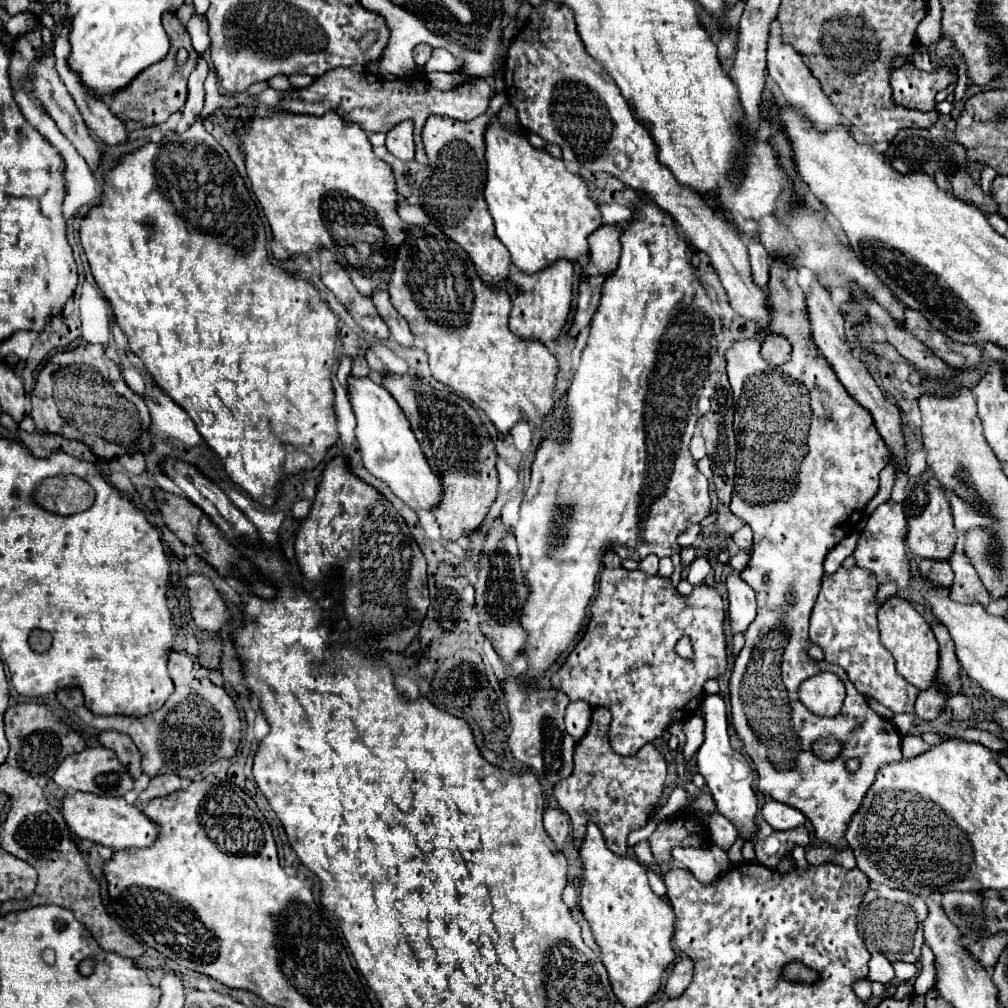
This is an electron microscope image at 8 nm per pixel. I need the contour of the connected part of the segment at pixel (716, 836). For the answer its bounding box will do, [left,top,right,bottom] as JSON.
[708,812,738,852]

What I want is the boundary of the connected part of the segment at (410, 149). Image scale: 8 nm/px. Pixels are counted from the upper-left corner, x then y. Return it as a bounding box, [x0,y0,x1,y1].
[386,122,414,160]

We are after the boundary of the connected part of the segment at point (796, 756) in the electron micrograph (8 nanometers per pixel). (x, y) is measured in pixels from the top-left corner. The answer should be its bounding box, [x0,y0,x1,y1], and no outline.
[726,262,902,848]

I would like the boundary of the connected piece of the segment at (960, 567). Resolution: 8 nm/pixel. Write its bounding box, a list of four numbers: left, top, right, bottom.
[950,550,990,604]

